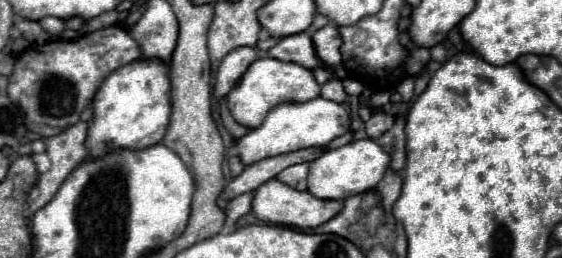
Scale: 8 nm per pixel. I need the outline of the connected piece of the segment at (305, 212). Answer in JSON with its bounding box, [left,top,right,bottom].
[252,179,342,229]

